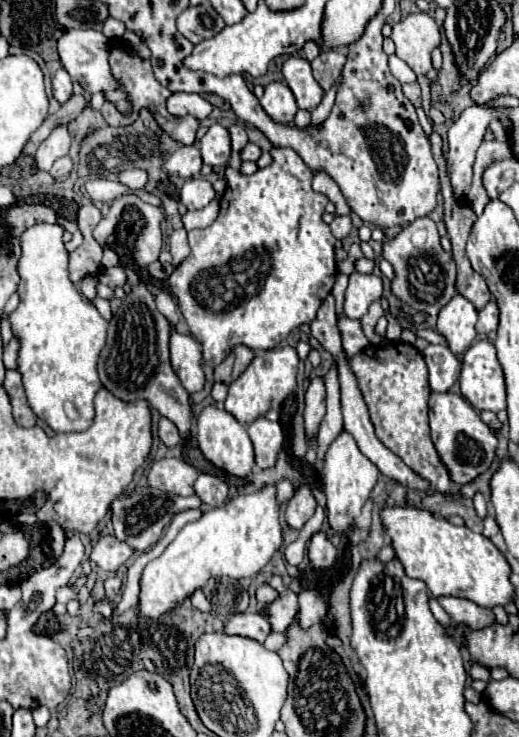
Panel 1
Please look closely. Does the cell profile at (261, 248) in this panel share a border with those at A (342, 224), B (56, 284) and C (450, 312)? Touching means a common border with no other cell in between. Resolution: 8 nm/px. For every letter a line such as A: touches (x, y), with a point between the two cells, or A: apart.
A: touches (332, 232)
B: apart
C: apart

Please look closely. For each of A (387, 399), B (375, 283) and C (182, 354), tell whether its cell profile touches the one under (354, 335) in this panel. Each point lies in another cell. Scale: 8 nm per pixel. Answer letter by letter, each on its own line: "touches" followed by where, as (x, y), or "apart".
A: touches (360, 350)
B: touches (351, 318)
C: apart

